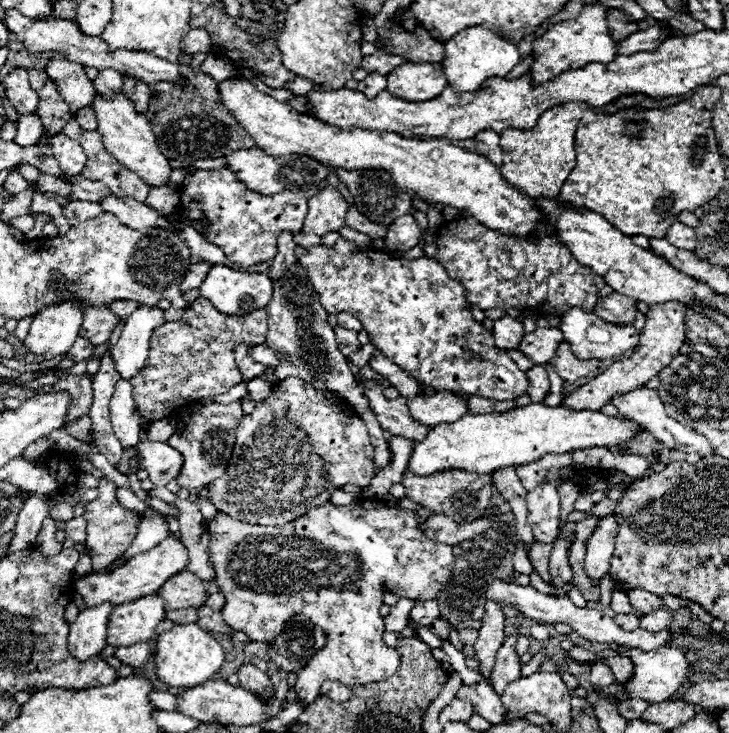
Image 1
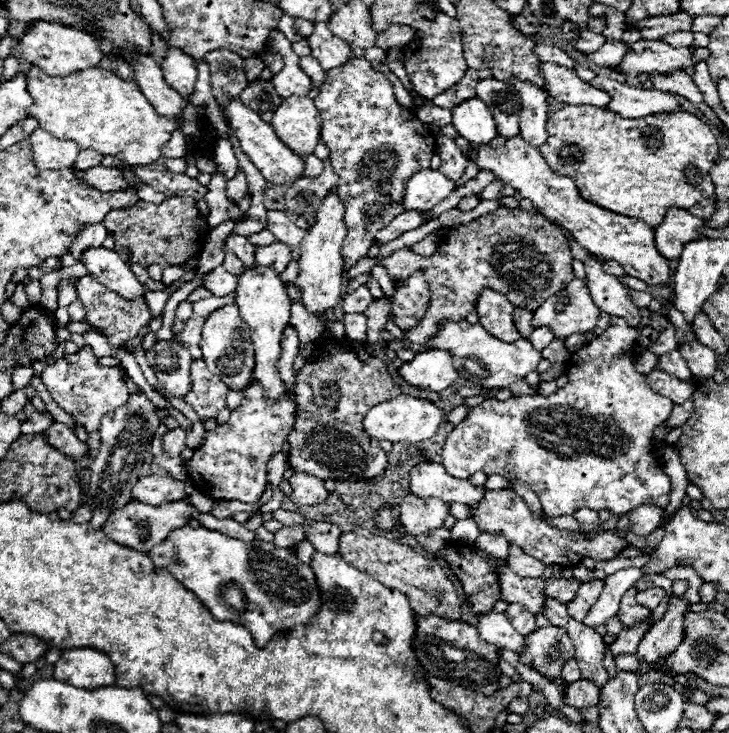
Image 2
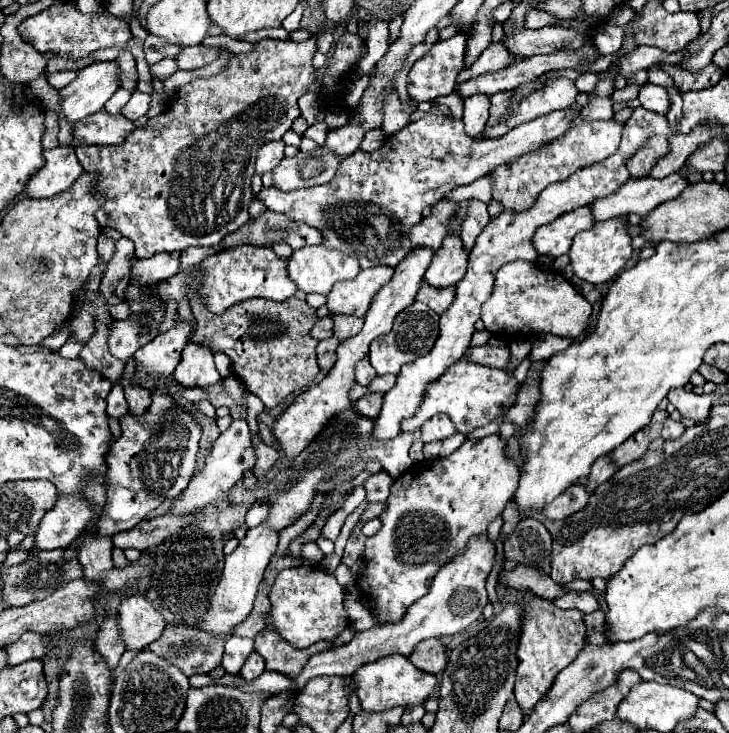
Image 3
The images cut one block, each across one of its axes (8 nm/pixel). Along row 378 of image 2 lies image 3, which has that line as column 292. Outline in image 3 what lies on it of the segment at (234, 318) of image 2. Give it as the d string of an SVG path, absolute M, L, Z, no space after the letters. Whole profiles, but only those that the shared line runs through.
M266 210L258 220L250 220L246 226L240 230L228 234L222 240L224 248L230 246L240 246L240 244L252 244L252 246L270 246L272 242L284 240L290 244L294 250L310 246L310 244L320 244L322 234L310 226L304 226L300 222L290 220L284 214L276 214Z

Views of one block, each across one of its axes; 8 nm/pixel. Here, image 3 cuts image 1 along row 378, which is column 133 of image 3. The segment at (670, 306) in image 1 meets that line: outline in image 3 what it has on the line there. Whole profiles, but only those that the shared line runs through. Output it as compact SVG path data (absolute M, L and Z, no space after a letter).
M132 594L122 598L120 604L120 630L128 650L146 650L150 642L158 640L166 622L162 614L148 602L144 594Z

